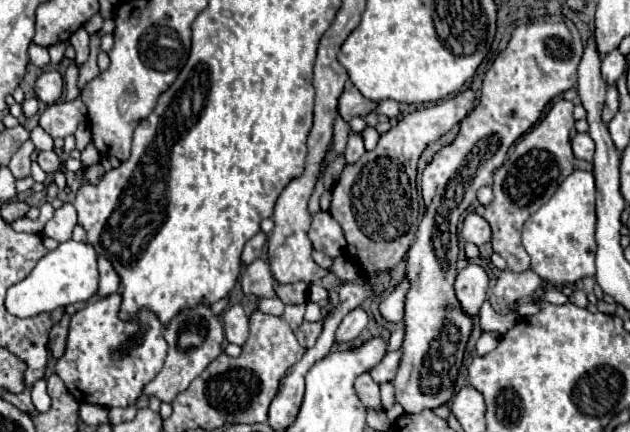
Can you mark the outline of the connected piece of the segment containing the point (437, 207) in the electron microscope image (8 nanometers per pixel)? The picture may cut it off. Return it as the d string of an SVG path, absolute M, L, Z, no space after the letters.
M541 16L531 20L525 26L515 28L507 48L495 58L493 66L487 70L479 104L473 112L461 122L461 130L449 146L443 146L433 160L425 166L421 176L423 200L425 200L425 216L419 222L417 238L409 250L407 262L407 278L411 282L411 290L405 300L405 342L401 346L403 358L393 380L395 386L395 400L403 406L407 414L423 412L425 408L435 410L437 406L449 404L455 394L455 380L463 360L465 344L473 328L473 318L461 312L461 306L455 298L453 282L457 276L457 220L465 212L465 208L475 200L475 192L481 186L493 186L493 174L501 168L507 150L511 144L523 136L543 114L545 106L561 96L563 92L571 90L577 84L577 66L583 56L583 42L579 30L569 20L561 20L561 16Z

